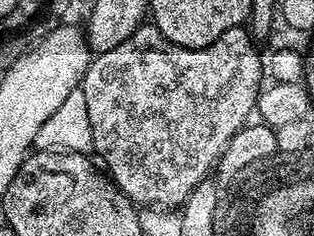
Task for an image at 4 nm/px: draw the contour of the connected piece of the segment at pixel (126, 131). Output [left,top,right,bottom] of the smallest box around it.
[79,23,263,207]

